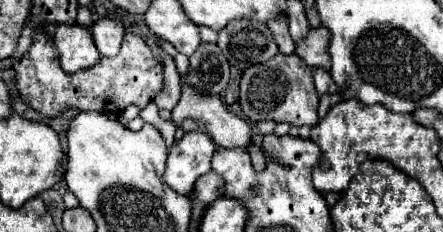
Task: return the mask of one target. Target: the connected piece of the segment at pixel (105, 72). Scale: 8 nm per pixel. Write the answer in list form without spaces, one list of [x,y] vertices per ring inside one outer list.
[[[36,32],[32,48],[28,50],[28,54],[24,54],[20,64],[16,64],[16,72],[16,82],[22,98],[28,106],[42,112],[44,116],[56,116],[68,108],[118,114],[130,104],[138,104],[140,108],[144,108],[162,90],[162,62],[150,52],[144,40],[132,32],[124,36],[118,56],[100,58],[96,66],[76,74],[66,74],[60,70],[56,48],[52,48],[52,42],[46,38],[44,32]]]

